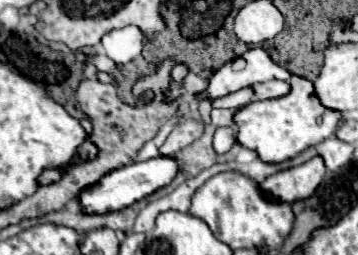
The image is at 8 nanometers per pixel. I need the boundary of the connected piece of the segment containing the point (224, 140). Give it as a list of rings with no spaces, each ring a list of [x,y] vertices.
[[[219,126],[215,130],[215,136],[213,136],[213,148],[219,154],[223,154],[223,152],[227,152],[233,146],[233,140],[235,140],[235,134],[233,134],[231,126]]]

